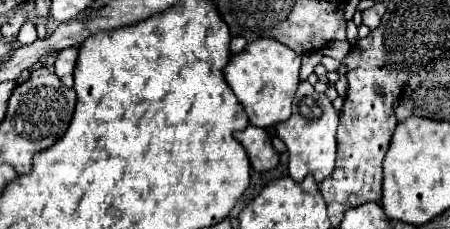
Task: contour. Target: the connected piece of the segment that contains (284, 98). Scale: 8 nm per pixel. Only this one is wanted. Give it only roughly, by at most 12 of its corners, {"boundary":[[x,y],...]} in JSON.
{"boundary":[[256,39],[224,79],[254,127],[292,113],[300,55]]}

